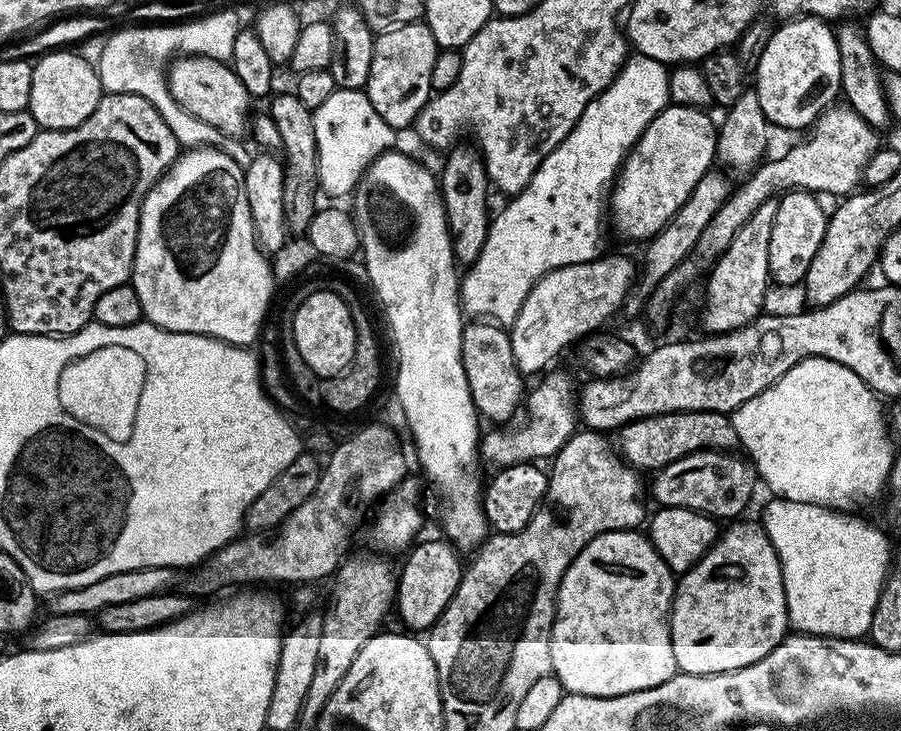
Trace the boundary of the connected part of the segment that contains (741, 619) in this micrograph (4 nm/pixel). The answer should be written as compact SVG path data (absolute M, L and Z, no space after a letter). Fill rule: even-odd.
M729 523L711 550L675 581L670 623L680 672L705 676L745 668L766 658L789 635L778 554L759 523L740 523Z

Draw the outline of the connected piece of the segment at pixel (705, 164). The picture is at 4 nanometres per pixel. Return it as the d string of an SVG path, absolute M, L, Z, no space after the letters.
M672 104L656 115L629 148L610 188L610 224L622 239L651 240L713 167L718 128L708 115L703 108Z

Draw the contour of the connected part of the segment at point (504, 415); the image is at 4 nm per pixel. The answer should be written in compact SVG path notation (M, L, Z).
M483 318L465 323L462 334L462 370L466 370L466 382L470 386L476 411L485 421L508 422L516 411L521 411L526 400L525 377L516 368L511 335L501 325Z

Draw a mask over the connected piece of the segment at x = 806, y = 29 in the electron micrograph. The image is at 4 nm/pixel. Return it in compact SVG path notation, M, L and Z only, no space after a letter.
M801 16L781 24L775 29L756 66L754 90L769 125L807 129L833 107L841 95L842 64L836 33L831 23L818 16Z

